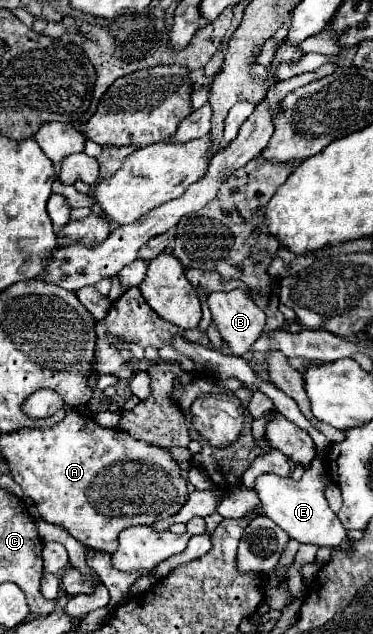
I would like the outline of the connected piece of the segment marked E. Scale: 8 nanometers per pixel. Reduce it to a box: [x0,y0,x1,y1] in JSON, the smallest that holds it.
[256,458,352,552]

